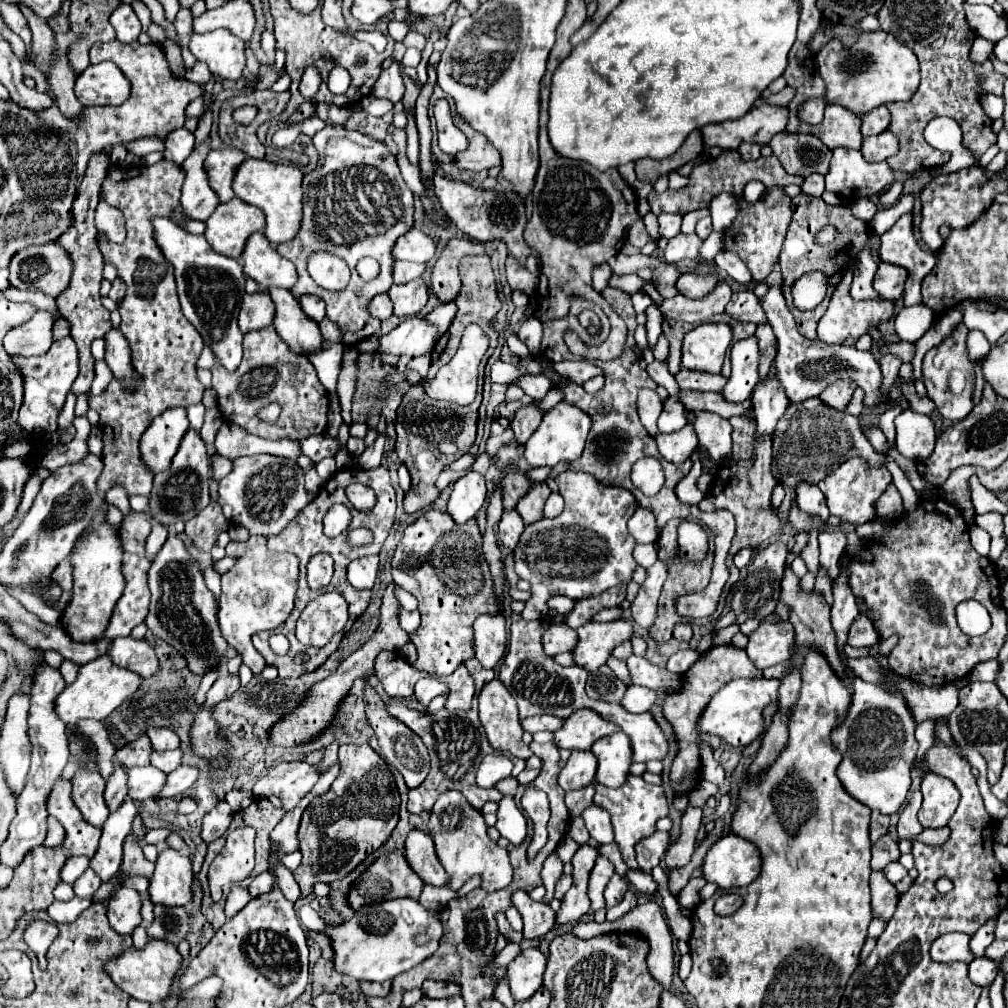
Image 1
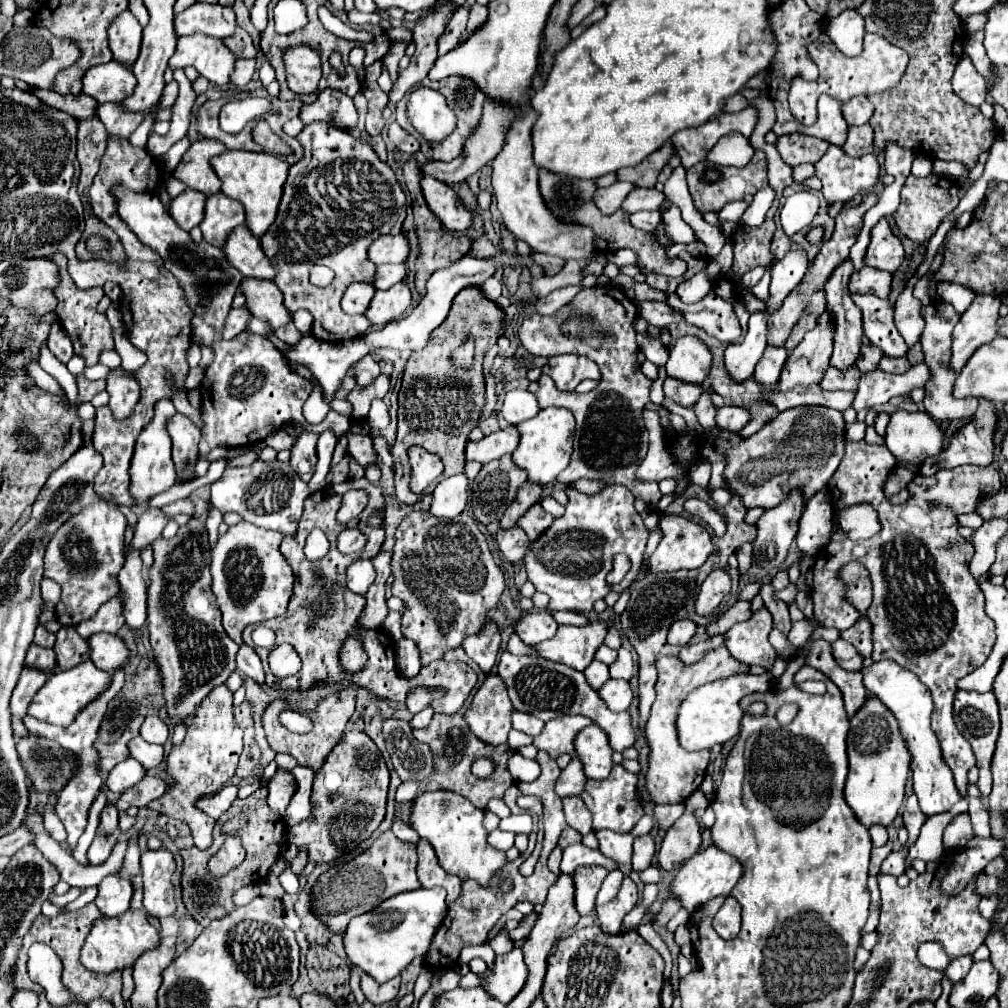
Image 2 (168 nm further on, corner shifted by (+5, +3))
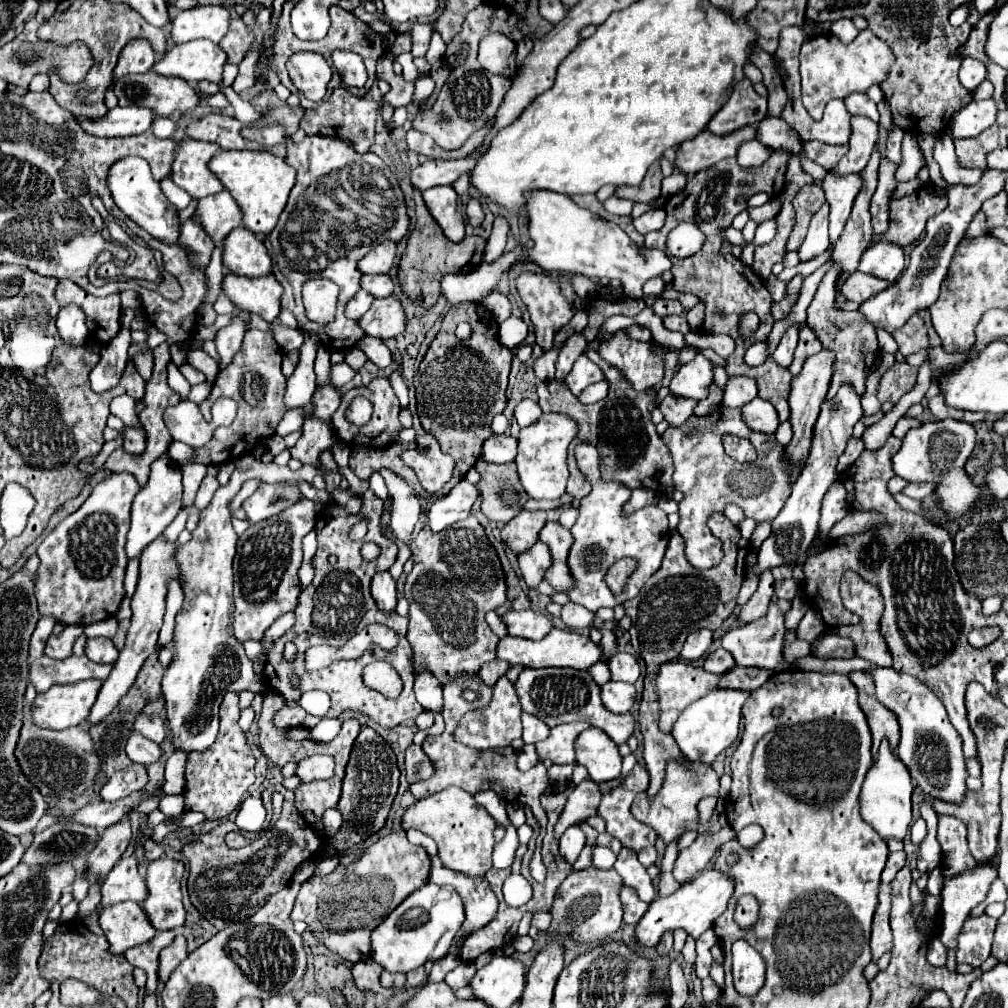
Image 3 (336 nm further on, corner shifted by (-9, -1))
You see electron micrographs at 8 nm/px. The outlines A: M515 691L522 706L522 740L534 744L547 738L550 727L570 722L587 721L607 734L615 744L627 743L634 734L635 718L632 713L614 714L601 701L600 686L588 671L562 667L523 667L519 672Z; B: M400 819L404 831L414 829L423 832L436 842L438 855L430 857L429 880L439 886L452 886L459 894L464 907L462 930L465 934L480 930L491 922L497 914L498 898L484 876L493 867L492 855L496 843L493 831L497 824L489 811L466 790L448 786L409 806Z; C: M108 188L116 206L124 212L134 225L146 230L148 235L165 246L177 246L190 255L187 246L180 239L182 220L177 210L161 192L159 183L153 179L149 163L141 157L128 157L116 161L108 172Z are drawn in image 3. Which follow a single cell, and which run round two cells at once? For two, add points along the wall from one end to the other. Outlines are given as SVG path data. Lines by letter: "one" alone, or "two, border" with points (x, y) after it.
A: two, border (523, 712), (528, 712), (538, 717), (549, 727)
B: two, border (438, 855), (446, 867), (465, 873), (470, 877), (483, 877)
C: one

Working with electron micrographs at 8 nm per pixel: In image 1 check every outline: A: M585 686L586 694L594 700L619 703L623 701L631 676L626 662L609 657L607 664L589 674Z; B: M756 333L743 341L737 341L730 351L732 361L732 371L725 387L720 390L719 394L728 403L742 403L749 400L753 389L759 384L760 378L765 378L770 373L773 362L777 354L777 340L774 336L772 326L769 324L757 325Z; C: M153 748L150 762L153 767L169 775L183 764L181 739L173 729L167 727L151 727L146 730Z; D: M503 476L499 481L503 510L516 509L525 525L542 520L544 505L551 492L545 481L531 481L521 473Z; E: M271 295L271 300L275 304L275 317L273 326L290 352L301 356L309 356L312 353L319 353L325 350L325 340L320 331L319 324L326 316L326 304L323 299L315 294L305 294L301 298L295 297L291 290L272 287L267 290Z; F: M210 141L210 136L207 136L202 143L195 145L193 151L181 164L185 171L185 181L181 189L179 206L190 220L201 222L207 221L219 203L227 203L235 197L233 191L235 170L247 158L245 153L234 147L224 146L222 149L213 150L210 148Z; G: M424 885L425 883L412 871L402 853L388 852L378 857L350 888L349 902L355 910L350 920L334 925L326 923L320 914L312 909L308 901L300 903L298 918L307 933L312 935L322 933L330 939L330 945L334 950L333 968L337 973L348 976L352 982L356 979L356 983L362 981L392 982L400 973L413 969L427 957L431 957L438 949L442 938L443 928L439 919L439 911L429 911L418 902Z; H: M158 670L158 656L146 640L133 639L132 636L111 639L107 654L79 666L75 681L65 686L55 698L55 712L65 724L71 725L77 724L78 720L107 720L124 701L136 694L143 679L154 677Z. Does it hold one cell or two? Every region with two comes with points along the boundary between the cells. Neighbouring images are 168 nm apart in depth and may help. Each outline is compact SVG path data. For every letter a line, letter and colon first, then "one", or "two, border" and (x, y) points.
A: two, border (607, 663), (607, 666), (626, 686)
B: two, border (752, 336), (756, 339), (760, 355), (757, 365), (757, 374), (760, 377)
C: two, border (180, 748), (166, 750), (153, 750)
D: two, border (531, 481), (527, 491), (517, 501), (515, 508)
E: two, border (299, 298), (298, 302), (301, 308), (319, 323)
F: two, border (212, 149), (205, 157), (203, 167), (206, 171), (209, 185), (220, 202)
G: two, border (417, 900), (408, 897), (389, 898), (379, 902), (364, 904), (355, 910)
H: two, border (107, 653), (110, 659), (119, 667), (135, 671), (143, 678)

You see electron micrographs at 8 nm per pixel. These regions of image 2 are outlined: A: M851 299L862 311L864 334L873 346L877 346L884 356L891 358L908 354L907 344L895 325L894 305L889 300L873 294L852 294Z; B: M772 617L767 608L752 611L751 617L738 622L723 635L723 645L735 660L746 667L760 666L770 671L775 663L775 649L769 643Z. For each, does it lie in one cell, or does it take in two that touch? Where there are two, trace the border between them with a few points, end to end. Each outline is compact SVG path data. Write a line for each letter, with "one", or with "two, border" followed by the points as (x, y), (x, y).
A: one
B: one

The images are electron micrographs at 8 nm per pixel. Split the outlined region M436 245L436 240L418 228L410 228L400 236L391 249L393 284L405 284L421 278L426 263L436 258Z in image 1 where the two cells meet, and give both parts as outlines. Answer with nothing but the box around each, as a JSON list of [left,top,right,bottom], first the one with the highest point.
[[391,228,437,264],[392,260,426,284]]

